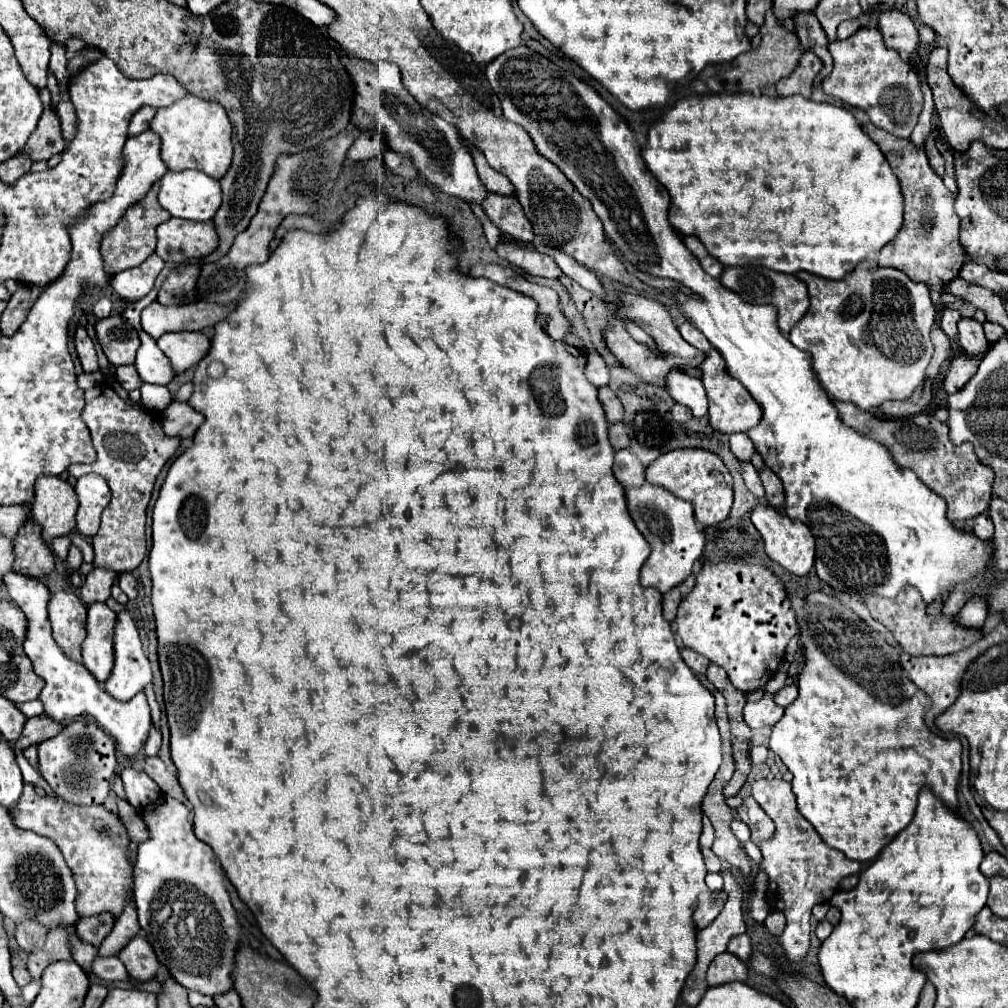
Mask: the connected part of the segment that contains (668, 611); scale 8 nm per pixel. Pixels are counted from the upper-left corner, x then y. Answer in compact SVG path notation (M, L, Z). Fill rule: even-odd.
M686 580L684 584L672 588L672 592L666 592L666 594L664 594L664 618L666 618L668 622L672 622L672 620L676 618L680 600L684 598L686 592L690 592L690 588L692 588L692 580ZM686 584L690 584L690 586L686 586ZM684 586L686 586L686 588L684 588Z

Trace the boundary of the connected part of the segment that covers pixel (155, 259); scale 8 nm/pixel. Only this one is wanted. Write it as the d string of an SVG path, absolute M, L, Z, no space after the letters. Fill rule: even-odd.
M150 254L142 266L128 268L116 274L116 282L112 282L114 292L124 302L138 302L142 300L152 288L158 274L164 268L164 260L158 254Z

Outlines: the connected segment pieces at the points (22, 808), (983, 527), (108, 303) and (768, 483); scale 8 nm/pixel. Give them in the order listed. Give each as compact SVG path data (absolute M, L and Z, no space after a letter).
M24 784L24 792L16 808L10 810L18 828L32 830L56 842L62 850L78 886L76 910L82 914L112 914L118 918L134 894L134 866L126 852L130 836L116 812L104 806L80 806L60 796L38 796L32 784Z
M988 514L974 518L974 526L972 526L972 530L974 530L974 534L976 534L978 538L982 538L982 540L990 540L992 534L994 534L992 518L990 518Z
M98 296L94 306L92 306L92 312L96 314L96 318L106 318L112 314L112 298L110 296Z
M764 468L760 472L760 478L762 478L762 484L766 488L768 504L778 508L778 510L782 510L782 506L784 506L784 486L782 486L782 480L770 468Z

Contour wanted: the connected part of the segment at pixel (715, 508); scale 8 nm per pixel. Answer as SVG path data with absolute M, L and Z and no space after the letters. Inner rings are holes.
M700 448L672 450L660 456L646 468L646 482L670 490L674 496L694 504L694 516L704 526L718 526L724 522L732 508L732 476L722 460Z

